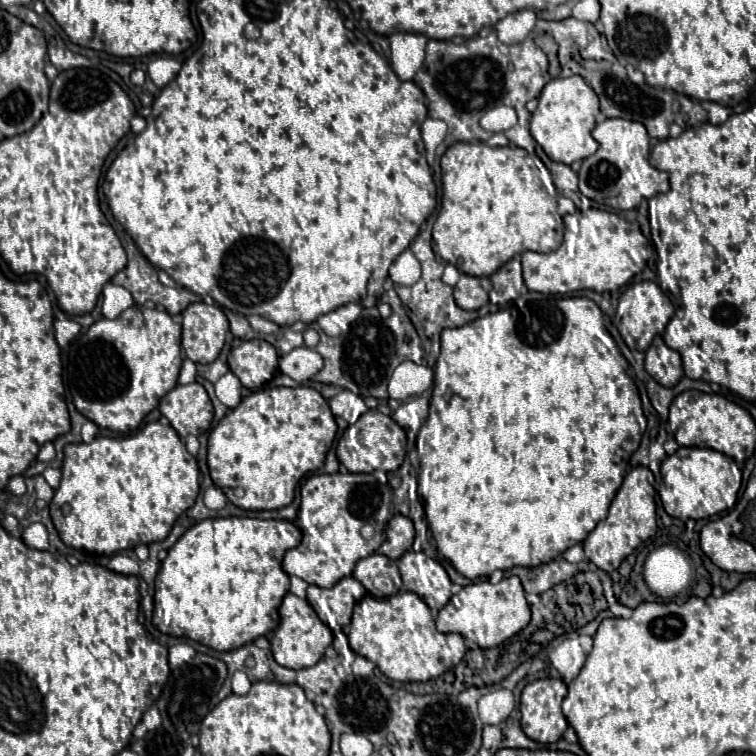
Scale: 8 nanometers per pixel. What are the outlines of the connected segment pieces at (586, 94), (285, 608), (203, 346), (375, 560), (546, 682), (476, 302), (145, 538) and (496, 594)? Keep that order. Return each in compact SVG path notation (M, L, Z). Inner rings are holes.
M572 75L566 79L558 77L544 85L538 97L538 107L530 119L530 133L546 151L546 155L550 155L550 159L570 165L596 153L598 143L590 135L596 125L596 115L598 95L594 93L594 89L580 75Z
M288 593L278 609L280 613L280 623L272 633L270 645L276 663L288 669L302 669L302 667L312 667L318 663L318 659L324 655L326 647L332 643L332 631L318 619L314 609L306 599L296 597L294 593Z
M192 303L182 311L182 349L194 363L212 363L224 347L228 319L218 305Z
M372 553L372 555L364 557L364 559L360 559L360 561L356 563L354 573L352 573L352 577L358 579L358 581L366 587L366 591L368 591L370 595L374 595L374 597L384 597L384 595L382 595L378 589L374 589L374 585L372 585L372 581L374 581L376 575L388 575L388 577L394 581L396 587L402 585L400 573L398 573L398 567L396 567L396 561L388 559L388 557L382 555L382 553Z
M536 679L522 689L519 711L524 733L538 743L556 743L568 727L560 709L568 689L562 679Z
M460 273L460 281L454 287L454 299L462 309L480 309L482 305L488 305L490 289L492 283L488 277L472 277Z
M162 421L145 424L132 436L96 437L92 443L70 443L64 447L62 481L50 501L50 515L60 539L74 549L114 555L140 543L162 541L178 515L194 505L200 491L196 459L186 451L178 433Z
M518 577L502 579L500 583L480 581L462 587L460 593L452 595L450 601L440 609L436 627L442 633L460 633L464 639L474 641L478 647L496 647L502 641L516 635L530 623L530 605L524 597L524 589Z

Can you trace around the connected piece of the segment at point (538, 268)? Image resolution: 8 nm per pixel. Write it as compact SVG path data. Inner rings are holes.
M588 209L576 211L563 217L564 236L560 247L550 253L534 253L526 251L521 255L522 269L524 269L524 283L530 291L538 293L552 293L552 295L564 295L572 291L592 289L598 293L604 291L616 291L632 281L634 275L642 273L652 256L653 249L650 242L642 234L639 225L639 235L630 235L630 223L616 213L600 211L600 209Z

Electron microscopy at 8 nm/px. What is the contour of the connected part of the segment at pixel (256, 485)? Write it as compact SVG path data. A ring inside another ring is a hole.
M272 387L254 391L240 401L238 407L228 409L224 419L212 429L208 437L208 467L214 485L240 509L264 511L282 509L292 503L294 487L300 479L324 465L326 451L336 437L336 421L328 401L312 387Z

